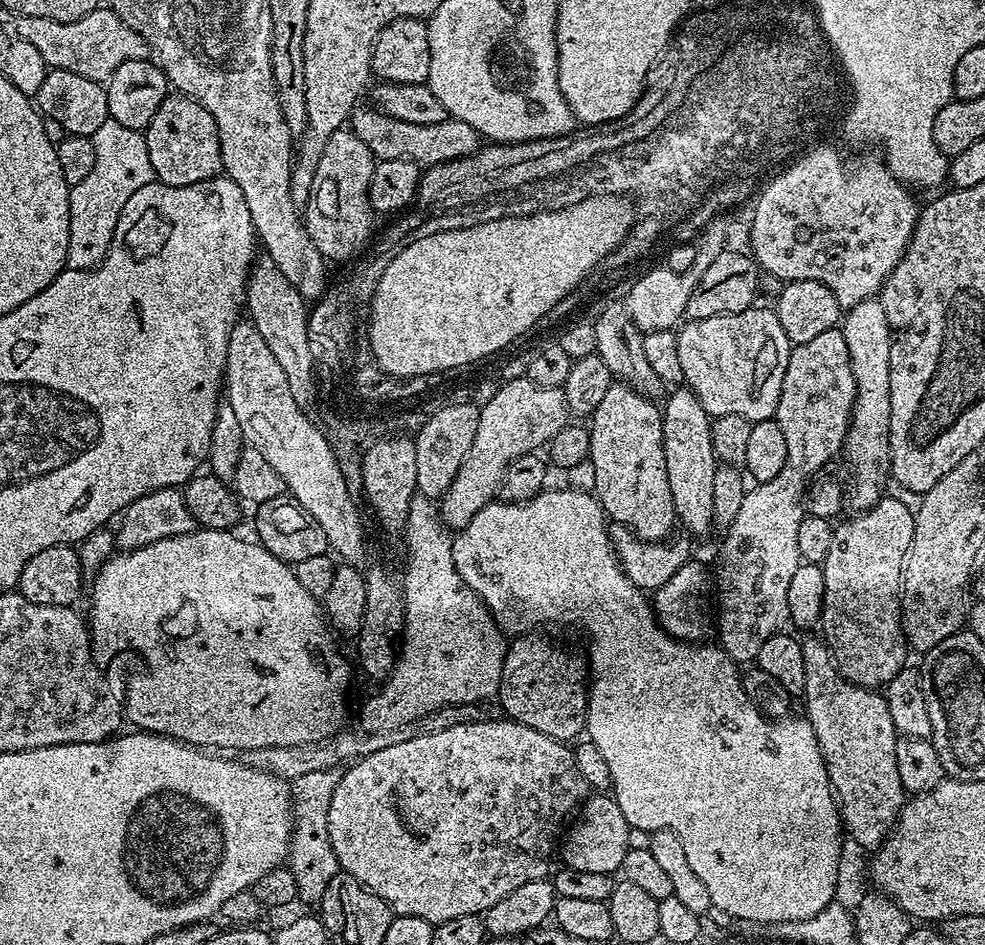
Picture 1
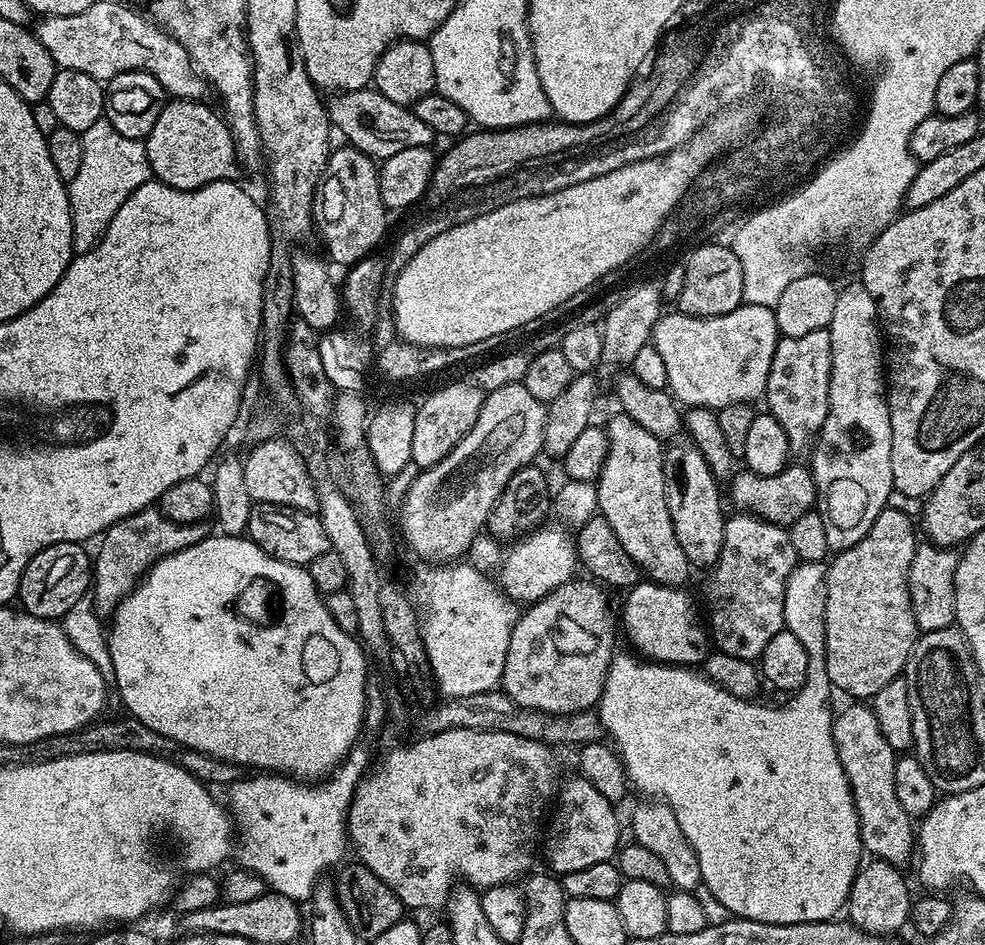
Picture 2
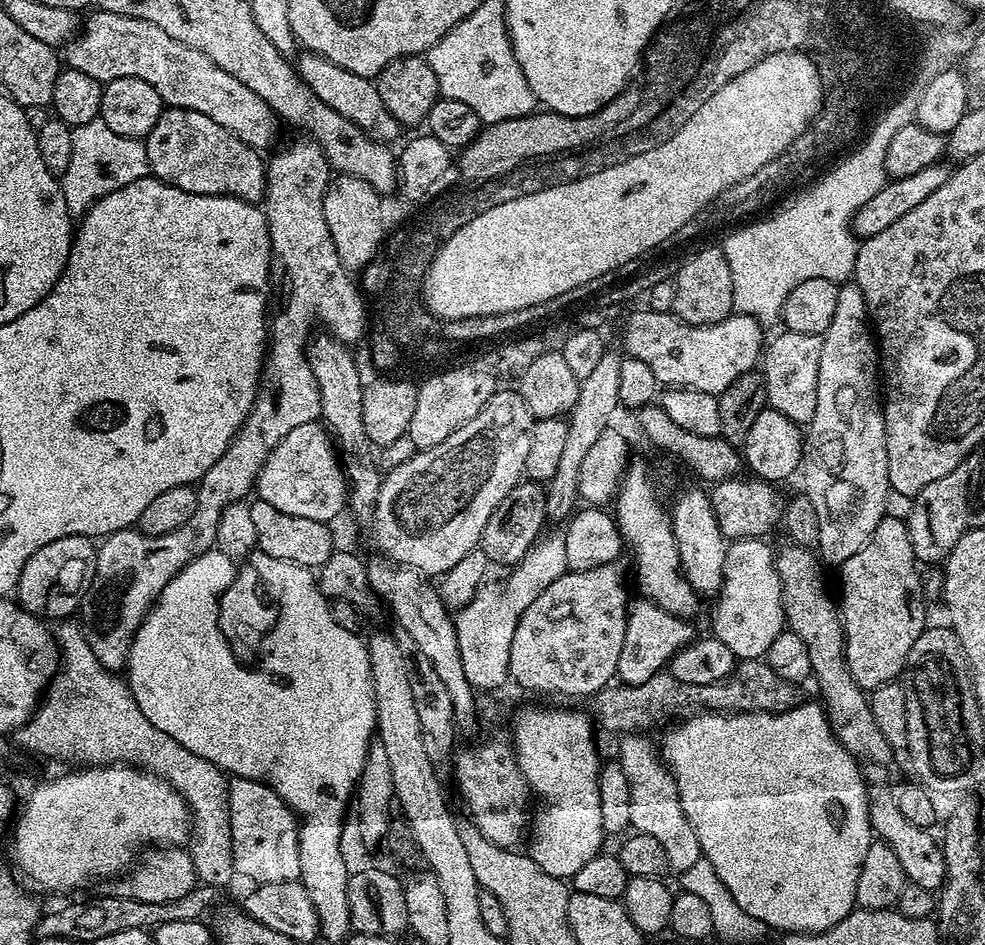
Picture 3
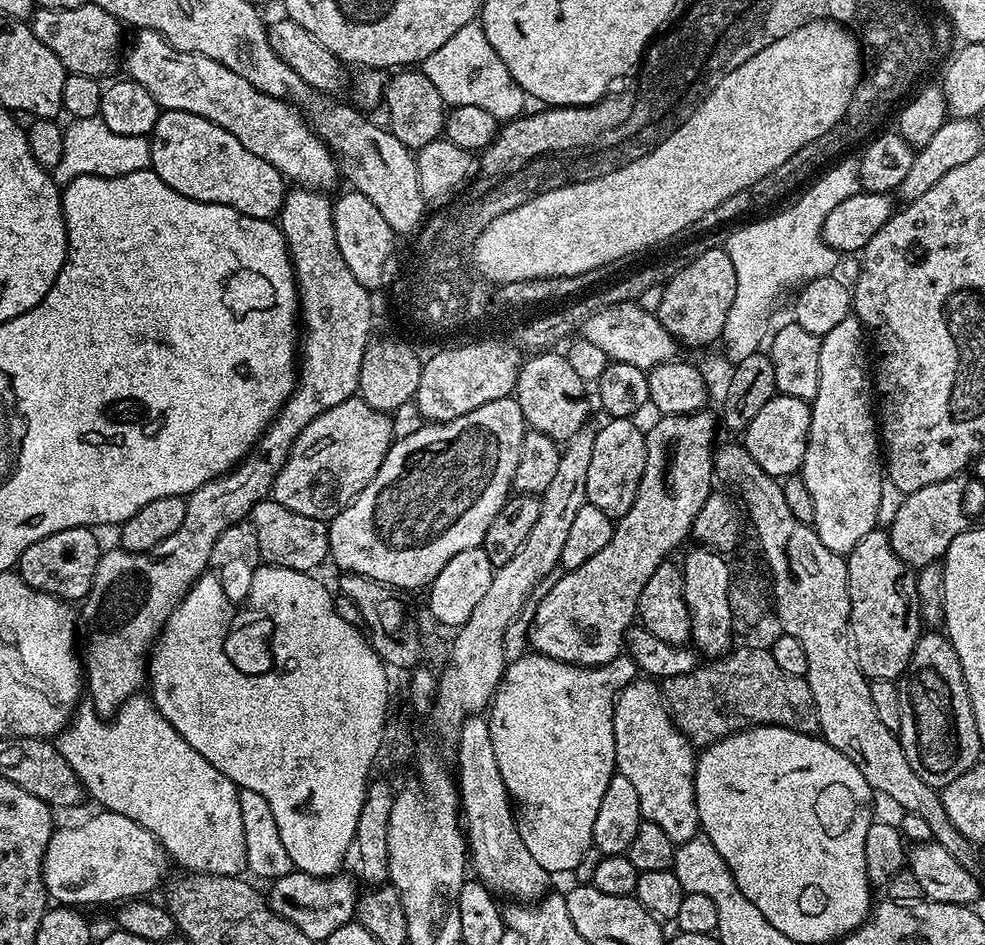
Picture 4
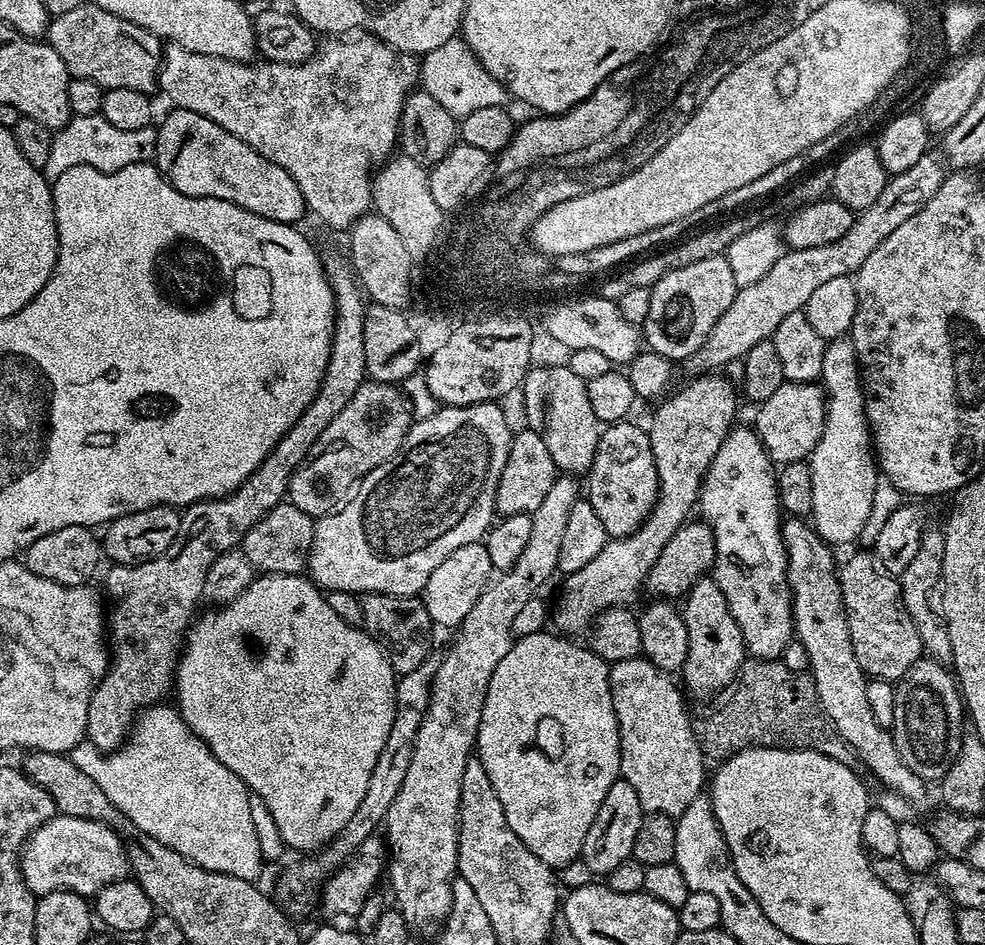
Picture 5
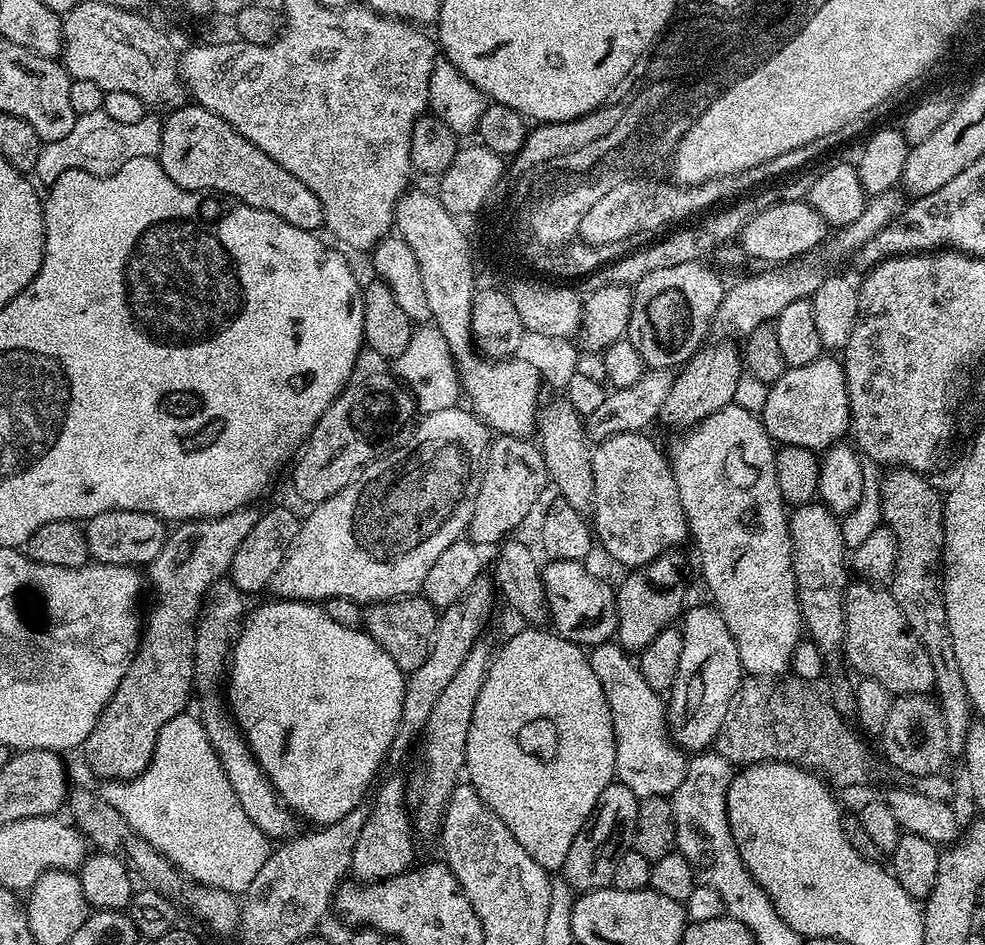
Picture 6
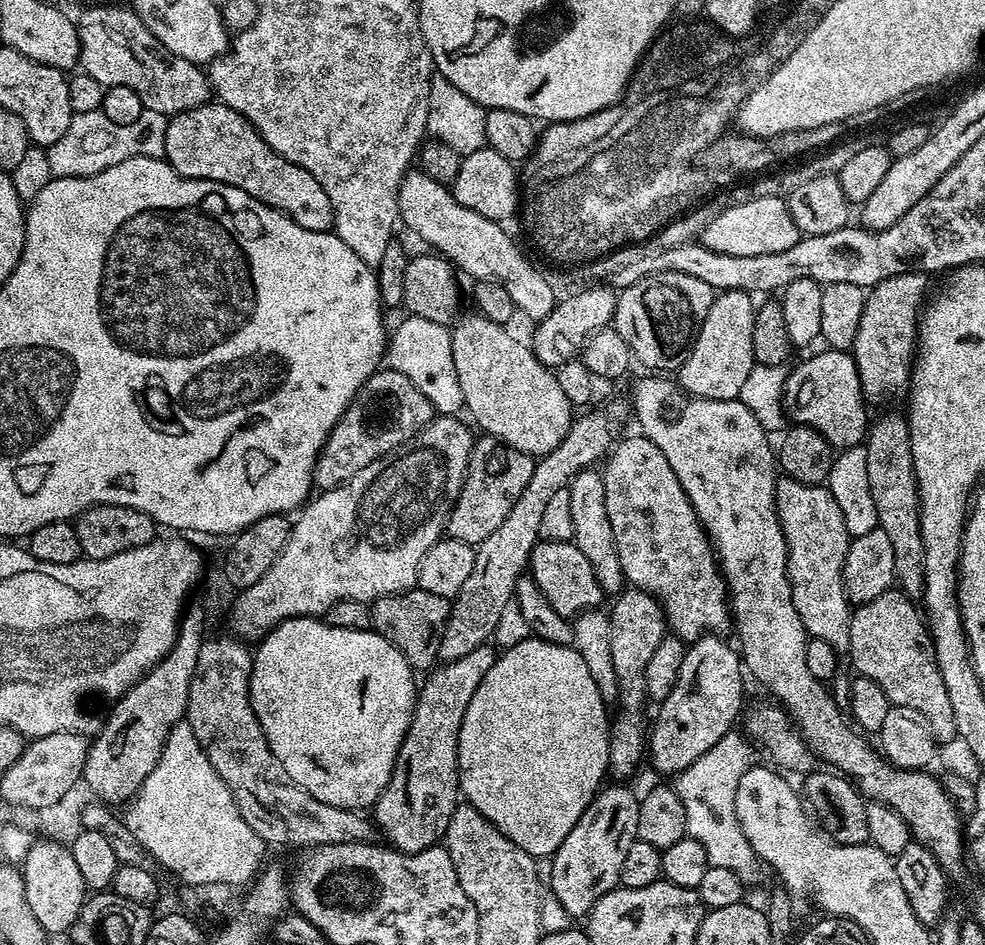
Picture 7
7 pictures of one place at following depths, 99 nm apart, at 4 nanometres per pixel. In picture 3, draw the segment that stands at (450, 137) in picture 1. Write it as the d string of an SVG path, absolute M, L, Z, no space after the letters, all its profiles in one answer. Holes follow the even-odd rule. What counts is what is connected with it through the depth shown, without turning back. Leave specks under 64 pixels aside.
M307 50L301 51L299 54L301 56L294 60L296 71L304 79L306 86L310 86L310 90L314 90L316 97L322 102L326 102L326 106L330 106L330 110L338 110L338 114L342 114L342 118L346 118L359 128L363 128L364 131L372 133L377 140L393 142L392 140L399 138L402 125L386 110L375 83L369 77L350 74L350 70L342 70L342 66Z

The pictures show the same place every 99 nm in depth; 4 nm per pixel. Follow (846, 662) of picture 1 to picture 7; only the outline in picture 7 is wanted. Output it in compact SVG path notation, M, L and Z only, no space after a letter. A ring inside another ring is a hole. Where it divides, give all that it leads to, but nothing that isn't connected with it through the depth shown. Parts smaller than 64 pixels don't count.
M889 590L859 605L851 613L846 652L852 655L852 664L859 675L882 686L882 694L886 694L889 705L915 714L928 725L933 740L944 745L957 739L954 710L942 683L942 674L938 674L932 638L917 605L915 608L912 604L915 603L903 592Z

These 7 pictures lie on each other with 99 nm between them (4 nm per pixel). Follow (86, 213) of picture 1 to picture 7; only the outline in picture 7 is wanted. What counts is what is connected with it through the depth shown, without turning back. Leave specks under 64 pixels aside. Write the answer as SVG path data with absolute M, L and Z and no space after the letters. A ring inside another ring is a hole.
M145 108L144 113L135 122L127 126L118 126L118 122L110 122L104 112L73 115L66 134L58 138L58 142L47 145L48 161L53 177L74 178L75 176L93 176L110 166L118 166L118 162L126 162L126 158L139 156L163 157L166 150L166 126L169 117Z

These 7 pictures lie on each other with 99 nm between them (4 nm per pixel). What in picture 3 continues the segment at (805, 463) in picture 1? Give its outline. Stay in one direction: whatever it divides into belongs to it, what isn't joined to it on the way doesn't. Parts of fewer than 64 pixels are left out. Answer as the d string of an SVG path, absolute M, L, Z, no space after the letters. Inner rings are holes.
M780 330L776 337L767 341L762 352L762 371L766 382L766 394L768 395L767 407L778 410L778 414L786 414L795 424L807 426L814 418L814 410L818 399L818 368L822 353L824 338L814 334L798 334ZM764 538L754 540L733 540L726 550L726 562L724 563L724 577L718 595L715 597L716 605L712 608L711 635L723 642L734 654L737 661L758 660L767 657L770 650L770 642L778 638L778 634L786 631L784 618L784 591L782 582L778 578L776 569L777 549L768 545L769 541Z

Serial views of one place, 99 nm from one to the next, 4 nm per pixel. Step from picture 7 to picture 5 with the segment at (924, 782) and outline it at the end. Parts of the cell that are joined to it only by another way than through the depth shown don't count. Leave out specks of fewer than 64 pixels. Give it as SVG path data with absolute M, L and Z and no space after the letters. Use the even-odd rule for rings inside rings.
M733 427L710 462L704 484L700 487L698 512L704 523L712 527L714 534L716 557L712 563L711 579L716 581L718 590L726 594L726 606L730 606L730 614L734 622L738 622L738 630L742 630L747 655L758 660L775 660L794 638L792 591L786 574L788 559L784 550L782 509L780 495L776 492L777 473L767 450L762 446L760 435L751 427L740 427Z

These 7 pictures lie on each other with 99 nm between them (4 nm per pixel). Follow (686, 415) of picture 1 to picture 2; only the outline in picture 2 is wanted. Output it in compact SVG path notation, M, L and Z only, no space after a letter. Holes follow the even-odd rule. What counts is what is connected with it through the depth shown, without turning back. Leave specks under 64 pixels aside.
M673 443L673 448L669 447L664 453L666 506L670 506L670 522L674 522L674 535L678 537L678 546L682 546L682 554L686 554L689 565L693 569L708 570L722 554L726 519L726 511L720 505L722 488L695 444L683 443Z

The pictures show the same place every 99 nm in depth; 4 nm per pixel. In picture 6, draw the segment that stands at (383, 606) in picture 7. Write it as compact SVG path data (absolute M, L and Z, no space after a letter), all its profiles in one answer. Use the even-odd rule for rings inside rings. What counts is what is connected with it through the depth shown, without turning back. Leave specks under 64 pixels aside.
M422 594L401 596L394 600L378 600L367 605L364 614L364 628L390 658L406 674L418 670L426 662L426 654L436 633L438 610Z

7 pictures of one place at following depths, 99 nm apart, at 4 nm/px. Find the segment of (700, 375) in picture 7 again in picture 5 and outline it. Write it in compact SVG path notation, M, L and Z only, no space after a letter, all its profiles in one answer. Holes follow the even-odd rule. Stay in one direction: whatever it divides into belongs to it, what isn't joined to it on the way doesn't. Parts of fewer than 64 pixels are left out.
M709 374L689 379L685 388L678 389L676 393L673 391L657 403L661 404L657 406L652 425L647 425L646 431L654 454L654 466L658 470L660 496L638 531L609 539L598 558L582 566L582 570L563 577L564 589L552 616L557 633L569 638L579 637L579 632L587 633L596 617L607 608L631 605L636 591L645 587L650 566L658 562L658 554L662 554L666 542L670 542L670 538L674 538L674 534L678 534L681 526L693 515L691 512L697 507L700 487L704 484L710 462L714 454L718 454L718 446L722 446L737 423L737 389L735 392L731 382L720 376L723 375Z

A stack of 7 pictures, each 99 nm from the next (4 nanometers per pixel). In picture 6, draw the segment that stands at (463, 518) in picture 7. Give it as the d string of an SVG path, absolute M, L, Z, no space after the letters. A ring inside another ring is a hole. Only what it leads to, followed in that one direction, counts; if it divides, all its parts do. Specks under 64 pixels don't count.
M497 435L489 443L486 467L480 478L478 498L474 502L474 514L470 525L472 543L496 546L509 534L515 533L512 531L535 510L544 487L549 487L549 484L546 458L539 443L518 436Z

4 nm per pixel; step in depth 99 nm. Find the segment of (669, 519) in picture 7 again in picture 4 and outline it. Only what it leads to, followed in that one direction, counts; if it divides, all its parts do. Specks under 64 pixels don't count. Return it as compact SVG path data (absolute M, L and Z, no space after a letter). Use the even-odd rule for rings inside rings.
M609 419L608 424L599 426L594 438L594 450L591 455L590 470L586 477L587 503L598 506L602 514L619 518L634 506L634 498L638 494L638 486L642 478L642 470L646 466L645 433L640 432L635 419Z

